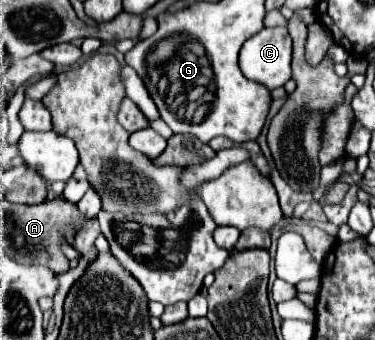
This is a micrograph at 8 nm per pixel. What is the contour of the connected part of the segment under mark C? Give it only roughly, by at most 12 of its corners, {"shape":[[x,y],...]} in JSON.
{"shape":[[264,27],[240,49],[242,73],[270,91],[292,77],[288,29]]}

